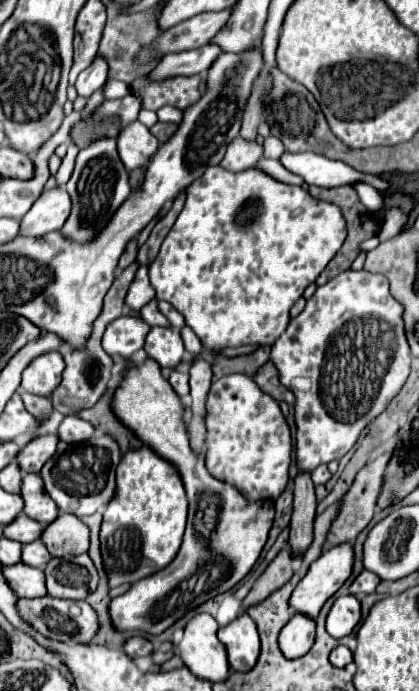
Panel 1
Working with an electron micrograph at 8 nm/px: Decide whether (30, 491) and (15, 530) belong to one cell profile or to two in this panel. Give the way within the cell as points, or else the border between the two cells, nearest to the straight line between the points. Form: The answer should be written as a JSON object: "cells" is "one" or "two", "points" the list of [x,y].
{"cells":"two","points":[[22,513],[25,513],[26,517],[32,518],[34,521],[39,522],[39,524],[44,525]]}

